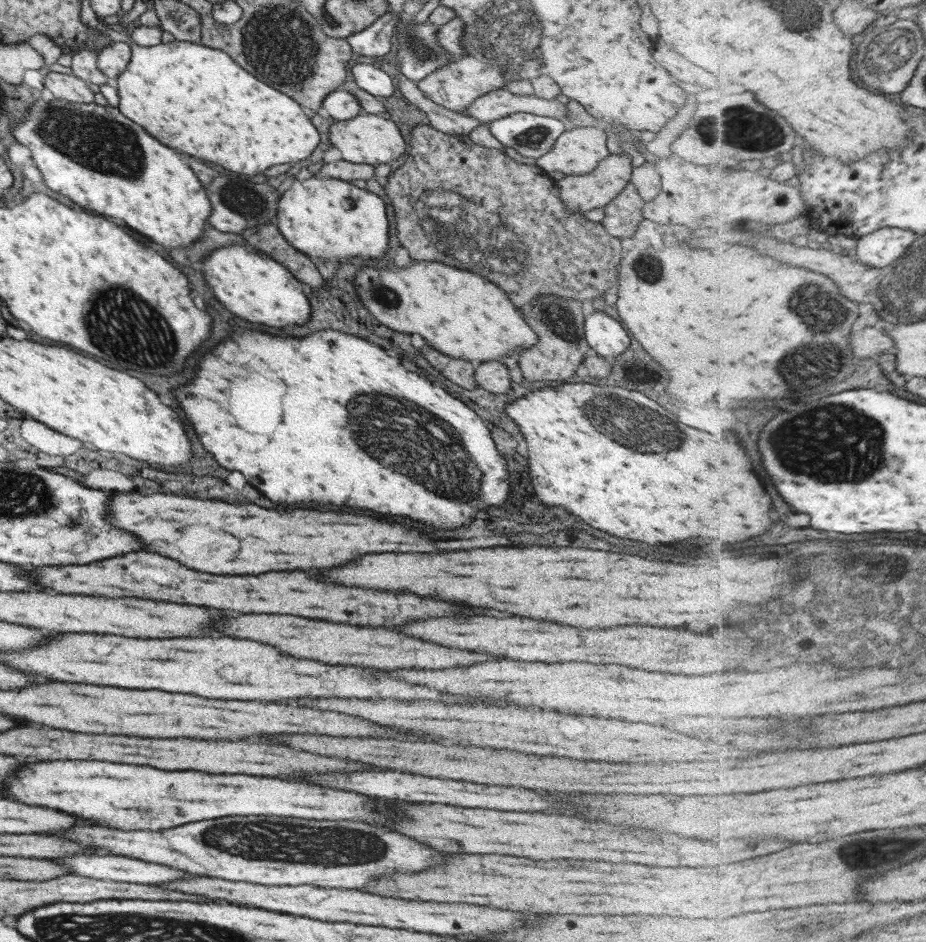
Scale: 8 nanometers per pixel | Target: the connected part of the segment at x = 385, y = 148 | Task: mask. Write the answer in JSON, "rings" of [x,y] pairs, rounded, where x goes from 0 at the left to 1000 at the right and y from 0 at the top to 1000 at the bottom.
{"rings":[[[392,119],[378,127],[363,128],[356,135],[355,146],[360,156],[369,161],[369,168],[382,174],[422,174],[425,170],[436,167],[442,156],[423,127]]]}

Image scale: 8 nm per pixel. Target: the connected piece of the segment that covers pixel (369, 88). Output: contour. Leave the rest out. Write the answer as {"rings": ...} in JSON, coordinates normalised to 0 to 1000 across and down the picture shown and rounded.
{"rings":[[[384,67],[379,72],[382,87],[402,102],[423,103],[425,100],[425,87],[423,83],[410,72],[402,68]]]}

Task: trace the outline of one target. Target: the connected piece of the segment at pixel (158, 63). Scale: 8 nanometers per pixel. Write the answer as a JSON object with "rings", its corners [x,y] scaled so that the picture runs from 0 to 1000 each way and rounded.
{"rings":[[[190,42],[184,47],[174,45],[158,50],[143,44],[138,47],[143,54],[140,68],[122,85],[129,100],[126,115],[175,153],[268,187],[285,185],[285,180],[298,174],[330,170],[346,153],[343,138],[337,134],[322,108],[272,83],[251,66],[243,54]]]}

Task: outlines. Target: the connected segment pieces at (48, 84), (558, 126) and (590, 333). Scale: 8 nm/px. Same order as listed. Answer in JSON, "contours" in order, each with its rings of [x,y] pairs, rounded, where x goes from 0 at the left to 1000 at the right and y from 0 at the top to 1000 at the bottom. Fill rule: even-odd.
{"contours":[[[[54,75],[48,82],[48,91],[56,98],[59,104],[82,110],[99,110],[102,98],[95,92],[95,87],[82,80],[73,80]]],[[[557,119],[540,128],[531,128],[528,133],[531,144],[535,144],[543,154],[555,157],[558,163],[570,168],[583,168],[596,159],[600,148],[612,138],[606,127],[580,123],[568,119]]],[[[650,330],[632,338],[632,358],[638,369],[659,384],[680,369],[680,359],[673,344]]]]}

